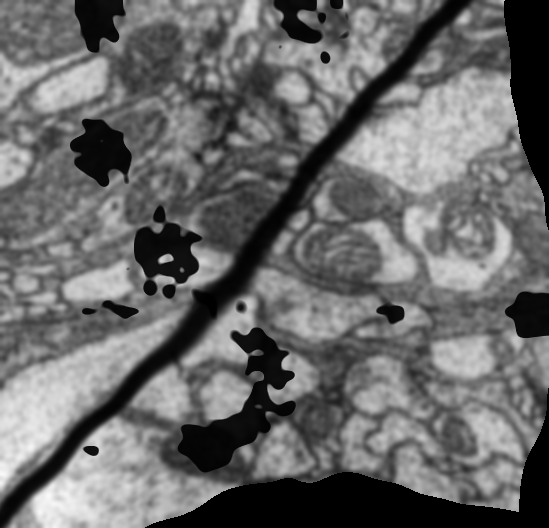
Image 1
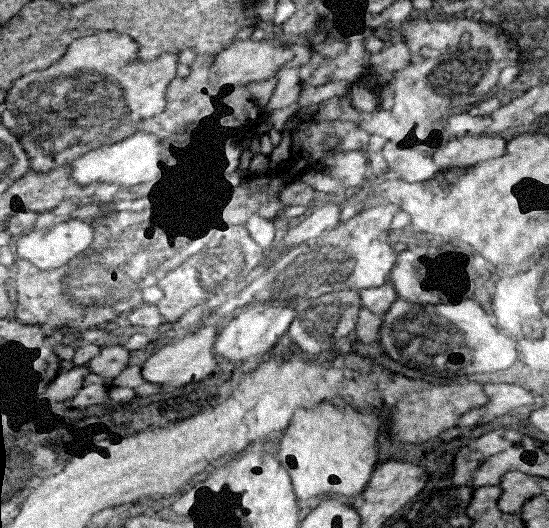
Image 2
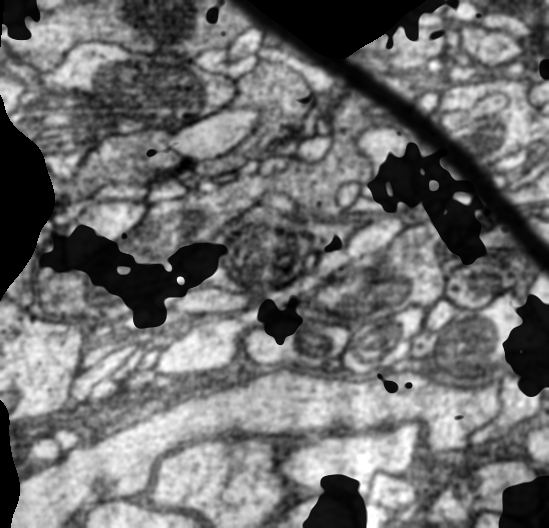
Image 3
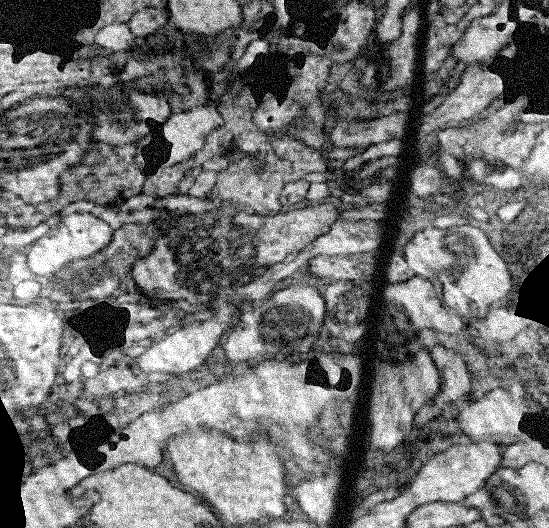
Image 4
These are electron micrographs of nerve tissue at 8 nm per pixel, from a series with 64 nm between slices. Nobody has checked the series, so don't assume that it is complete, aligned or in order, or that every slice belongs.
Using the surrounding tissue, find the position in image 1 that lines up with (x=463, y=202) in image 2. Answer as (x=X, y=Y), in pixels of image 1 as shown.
(x=382, y=143)

